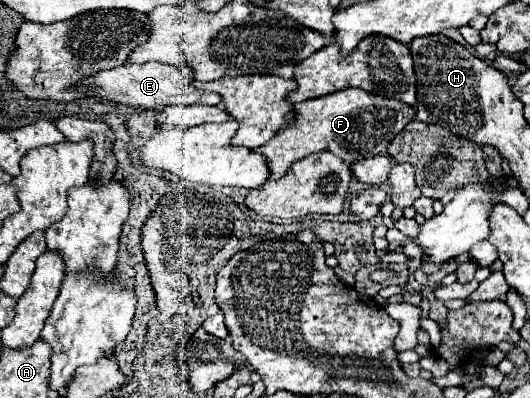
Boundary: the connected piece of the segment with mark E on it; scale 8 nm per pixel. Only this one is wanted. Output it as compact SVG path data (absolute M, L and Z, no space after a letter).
M145 62L145 64L121 64L111 70L99 70L97 74L85 78L85 86L95 86L99 92L95 98L121 102L133 108L149 108L149 110L163 110L169 104L189 106L189 104L221 104L221 96L215 92L197 90L193 86L193 70L183 66L171 66L161 62Z

